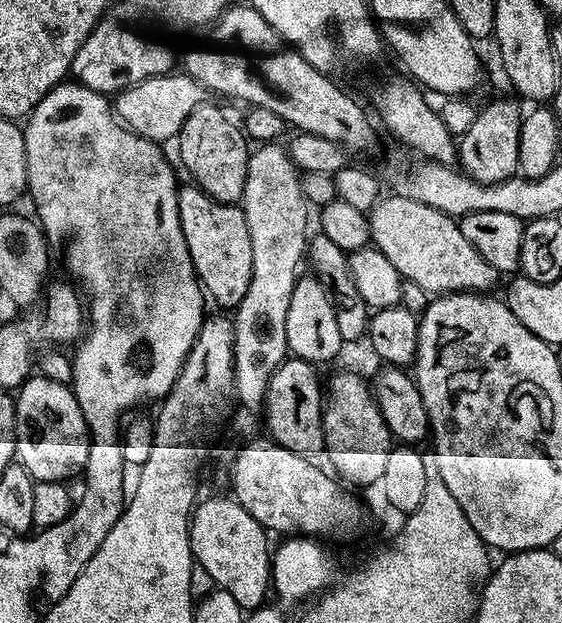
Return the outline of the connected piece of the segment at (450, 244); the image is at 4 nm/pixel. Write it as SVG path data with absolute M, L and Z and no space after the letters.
M389 194L381 197L371 211L367 212L371 242L382 253L386 253L390 265L398 269L401 279L418 285L424 291L439 297L454 291L475 291L488 293L493 290L498 273L480 254L462 233L459 222L453 216L442 213L438 209L430 209L430 205L422 205L422 201L410 201L410 197Z

